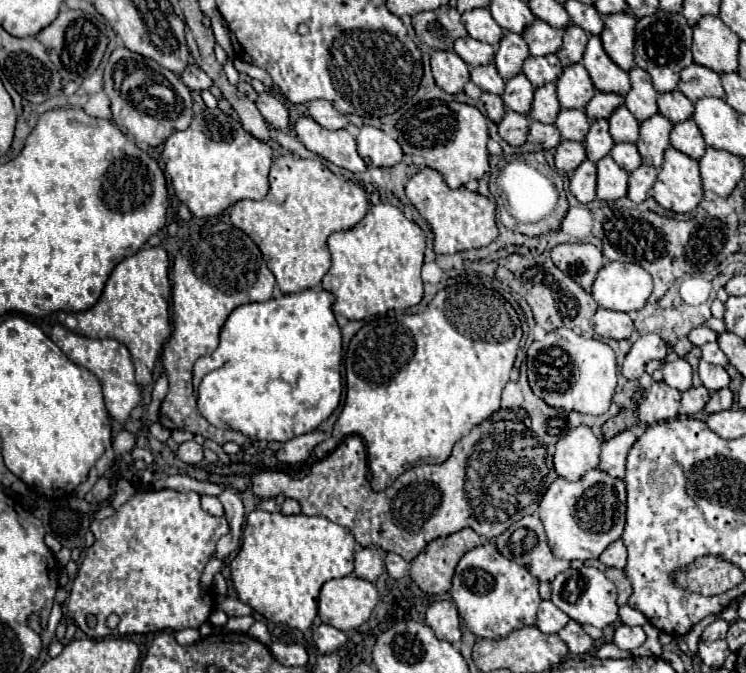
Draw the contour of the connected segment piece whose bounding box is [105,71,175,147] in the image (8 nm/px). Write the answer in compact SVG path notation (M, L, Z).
M109 71L105 73L105 93L111 101L111 115L115 125L125 129L125 133L133 135L135 141L143 141L151 147L157 147L175 131L169 119L155 119L135 109L131 103L127 103L121 97L119 89L115 89L115 83Z

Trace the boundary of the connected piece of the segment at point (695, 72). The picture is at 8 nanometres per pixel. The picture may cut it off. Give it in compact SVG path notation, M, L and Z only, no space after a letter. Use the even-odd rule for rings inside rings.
M689 65L681 71L681 83L679 83L679 91L691 99L693 103L701 97L725 97L725 91L721 87L721 79L715 71L703 67L703 65Z

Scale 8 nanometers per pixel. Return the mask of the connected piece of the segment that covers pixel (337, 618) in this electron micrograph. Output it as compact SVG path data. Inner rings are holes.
M355 575L331 579L319 595L319 617L335 629L351 631L369 619L377 601L375 585L365 579Z

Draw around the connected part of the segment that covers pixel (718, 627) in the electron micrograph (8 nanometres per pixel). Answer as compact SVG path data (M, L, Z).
M717 619L717 621L713 621L705 631L703 631L703 635L701 635L701 639L705 641L715 641L715 639L725 639L725 635L727 635L727 629L729 629L729 623L725 621L725 619Z

